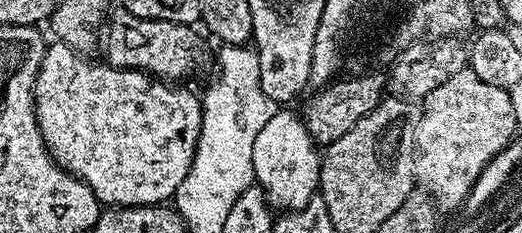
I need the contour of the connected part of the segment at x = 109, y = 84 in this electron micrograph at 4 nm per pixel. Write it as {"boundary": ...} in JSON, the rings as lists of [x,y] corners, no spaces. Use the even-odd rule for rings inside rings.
{"boundary":[[[57,41],[44,52],[44,60],[40,66],[32,95],[36,98],[36,120],[40,126],[44,144],[48,146],[48,152],[52,154],[52,160],[64,171],[69,171],[75,179],[80,179],[86,185],[90,185],[92,192],[100,198],[101,204],[109,208],[154,207],[167,204],[175,196],[178,185],[182,185],[186,173],[190,173],[190,165],[194,161],[198,133],[202,129],[201,96],[197,92],[195,95],[190,88],[184,87],[188,85],[173,85],[171,82],[150,76],[144,71],[127,71],[124,67],[109,67],[104,61],[99,61],[100,63],[87,63],[87,61],[89,60],[83,54]]]}

